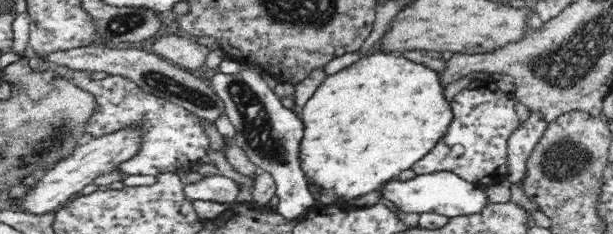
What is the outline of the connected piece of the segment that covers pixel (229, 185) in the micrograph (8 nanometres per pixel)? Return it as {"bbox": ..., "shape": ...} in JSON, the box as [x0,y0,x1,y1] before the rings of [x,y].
{"bbox":[183,174,240,203],"shape":[[[222,174],[202,177],[183,184],[183,191],[190,201],[209,200],[220,203],[235,203],[240,194],[240,184]]]}

